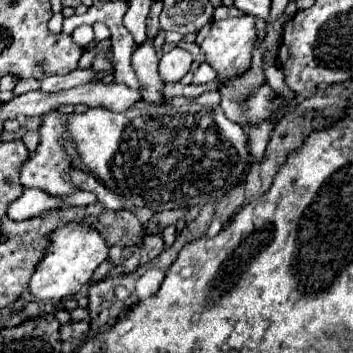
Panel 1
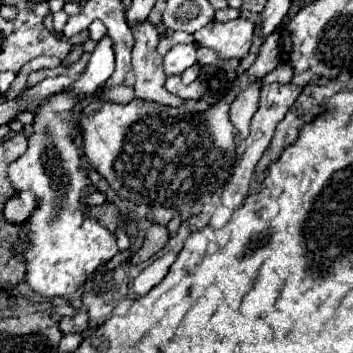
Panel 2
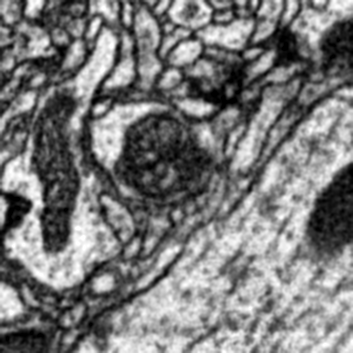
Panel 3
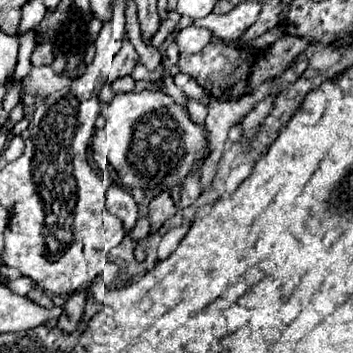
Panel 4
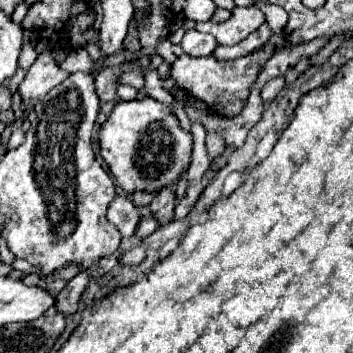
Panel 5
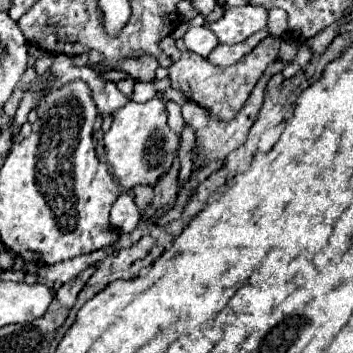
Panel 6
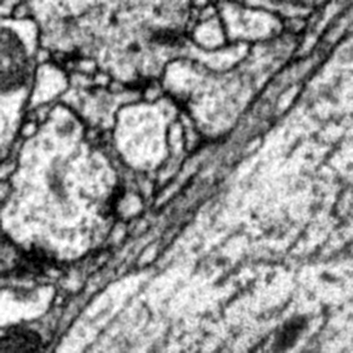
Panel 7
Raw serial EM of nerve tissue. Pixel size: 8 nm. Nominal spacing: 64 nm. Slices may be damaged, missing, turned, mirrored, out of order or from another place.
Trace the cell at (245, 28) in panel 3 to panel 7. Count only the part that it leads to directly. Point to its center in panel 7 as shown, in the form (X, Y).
(241, 24)

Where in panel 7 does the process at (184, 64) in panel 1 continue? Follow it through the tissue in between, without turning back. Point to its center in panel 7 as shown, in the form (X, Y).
(208, 34)

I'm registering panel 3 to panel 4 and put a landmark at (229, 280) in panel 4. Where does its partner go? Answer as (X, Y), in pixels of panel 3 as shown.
(228, 289)

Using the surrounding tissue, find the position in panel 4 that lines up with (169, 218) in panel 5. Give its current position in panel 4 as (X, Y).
(170, 209)

